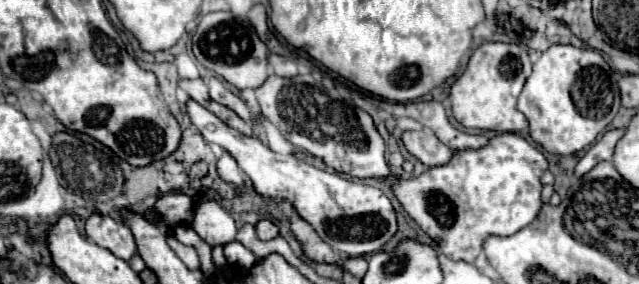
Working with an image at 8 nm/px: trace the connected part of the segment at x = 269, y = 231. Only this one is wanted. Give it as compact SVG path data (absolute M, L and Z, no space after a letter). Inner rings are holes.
M260 219L256 223L256 237L258 239L270 241L270 239L274 239L278 235L280 235L280 227L278 227L276 221L272 221L272 219Z

